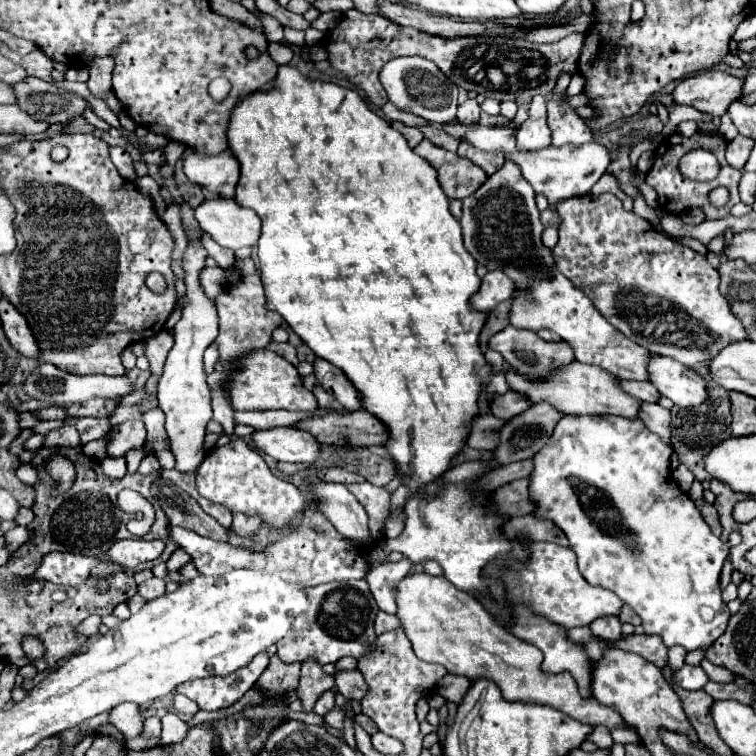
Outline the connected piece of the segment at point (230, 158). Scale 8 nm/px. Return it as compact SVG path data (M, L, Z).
M230 150L216 156L188 154L184 160L184 172L190 182L204 186L216 196L234 198L234 188L240 178L240 162Z

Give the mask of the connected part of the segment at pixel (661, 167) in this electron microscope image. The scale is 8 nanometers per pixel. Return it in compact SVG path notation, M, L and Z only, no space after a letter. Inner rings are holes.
M696 132L692 138L684 138L684 136L680 136L680 134L672 134L672 136L666 136L658 146L656 146L656 154L654 154L654 164L652 164L652 168L650 168L650 172L646 174L646 184L648 186L652 186L656 192L658 192L658 206L660 206L660 210L664 210L664 212L672 212L672 214L680 214L680 212L684 212L684 210L688 210L688 208L702 208L704 212L706 212L706 218L710 218L710 220L714 220L714 218L724 218L724 216L728 216L730 214L730 208L734 206L734 204L738 204L740 202L740 196L738 196L738 182L740 182L740 172L736 170L736 168L732 168L726 160L724 160L724 156L720 156L720 174L714 178L714 180L708 180L708 182L698 182L698 180L690 180L690 178L686 178L686 176L682 176L680 174L680 170L678 170L678 160L686 154L686 152L690 152L692 148L698 148L700 144L698 142L702 142L700 138L710 138L708 134L700 134L700 132ZM718 186L724 186L728 192L730 192L730 198L734 200L734 204L726 204L722 210L714 210L714 206L710 204L710 200L708 200L708 194L714 190L714 188L718 188Z

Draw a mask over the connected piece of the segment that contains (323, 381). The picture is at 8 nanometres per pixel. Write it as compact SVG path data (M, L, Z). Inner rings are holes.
M318 358L314 362L314 374L316 374L318 384L328 394L332 394L344 408L360 410L358 392L354 390L354 386L350 386L350 382L346 382L346 376L342 376L342 370L338 370L334 364Z

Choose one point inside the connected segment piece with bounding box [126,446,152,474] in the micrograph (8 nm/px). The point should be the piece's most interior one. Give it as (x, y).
(133, 457)

